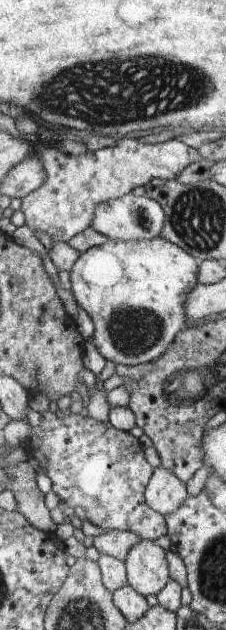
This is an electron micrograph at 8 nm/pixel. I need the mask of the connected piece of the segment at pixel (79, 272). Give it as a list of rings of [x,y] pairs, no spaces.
[[[155,238],[152,240],[139,241],[121,241],[111,240],[102,246],[92,247],[86,251],[78,262],[74,265],[71,274],[72,291],[74,292],[75,300],[87,312],[94,325],[93,344],[97,351],[106,359],[111,360],[116,364],[126,366],[134,366],[142,363],[154,362],[158,360],[162,354],[166,352],[169,346],[173,343],[177,335],[181,333],[191,323],[188,315],[185,313],[185,299],[188,298],[190,291],[195,290],[197,283],[197,267],[195,260],[186,251],[182,251],[180,247],[165,241],[163,238]]]

